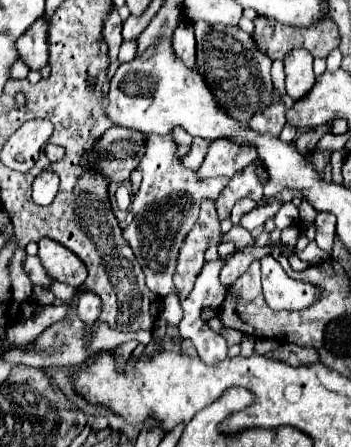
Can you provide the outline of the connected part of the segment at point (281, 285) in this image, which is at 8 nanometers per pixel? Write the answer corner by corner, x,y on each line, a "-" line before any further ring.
264,255
260,263
264,297
274,311
300,311
318,299
314,285
290,279
272,255

